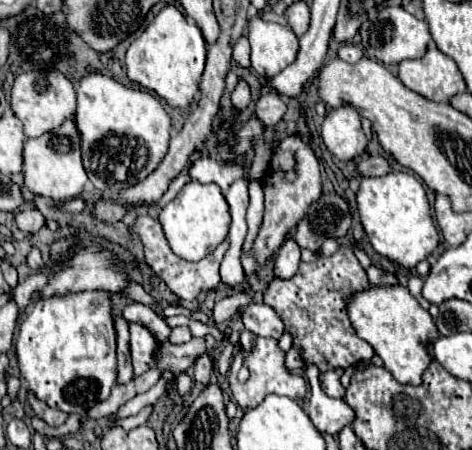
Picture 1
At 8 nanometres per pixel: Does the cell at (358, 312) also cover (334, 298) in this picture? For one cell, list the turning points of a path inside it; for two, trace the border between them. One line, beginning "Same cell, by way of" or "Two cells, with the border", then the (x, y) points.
Two cells, with the border (370, 285), (364, 290), (354, 291), (345, 300), (345, 306), (355, 332), (359, 335), (359, 338), (362, 338), (367, 344), (371, 345), (375, 355)

